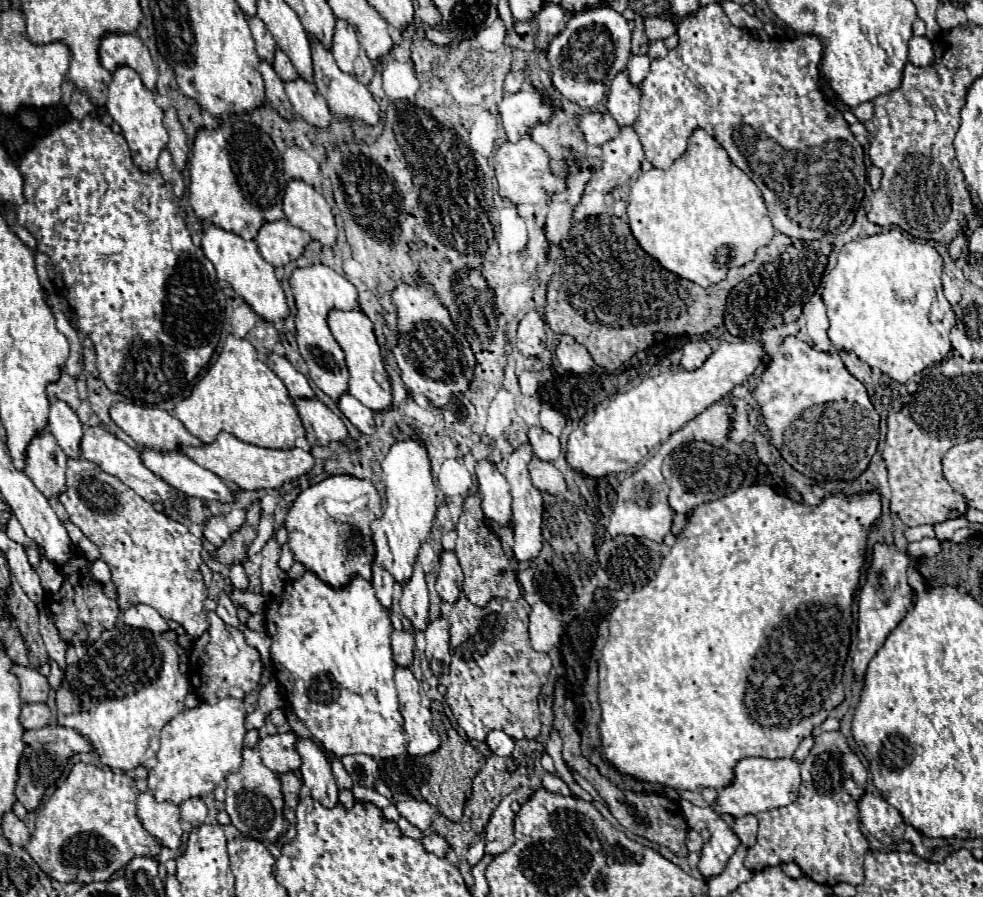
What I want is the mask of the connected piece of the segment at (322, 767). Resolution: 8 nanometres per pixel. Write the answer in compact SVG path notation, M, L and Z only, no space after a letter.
M298 737L296 751L302 759L302 781L310 789L310 795L324 807L334 807L338 803L338 785L322 749L312 739Z

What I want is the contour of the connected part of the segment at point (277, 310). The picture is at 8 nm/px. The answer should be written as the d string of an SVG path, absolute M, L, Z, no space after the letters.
M208 223L202 233L202 249L204 249L204 255L212 261L218 273L218 279L228 281L232 289L254 309L254 313L262 315L268 321L284 319L288 315L286 297L274 275L274 267L260 255L254 241L246 241L236 233L224 231L222 227Z

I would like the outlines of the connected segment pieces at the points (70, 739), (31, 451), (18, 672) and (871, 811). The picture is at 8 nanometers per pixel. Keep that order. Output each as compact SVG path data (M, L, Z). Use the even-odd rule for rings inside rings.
M48 725L36 731L26 731L24 733L24 755L20 759L20 769L18 769L18 785L16 785L16 799L28 809L34 811L42 799L42 793L48 785L52 785L56 779L60 779L60 775L65 771L68 765L68 759L74 753L80 751L90 751L92 743L88 743L88 739L84 739L84 735L80 735L78 731L72 731L68 727L60 727L60 725Z
M50 431L36 435L26 449L24 473L34 481L34 485L46 495L60 495L66 487L66 455L56 443Z
M14 665L12 673L20 679L20 685L22 685L20 697L24 703L44 703L48 699L48 693L50 693L48 679L40 675L36 669Z
M864 793L864 797L858 801L860 821L866 827L870 835L884 843L898 843L902 839L902 833L906 829L902 815L880 795Z

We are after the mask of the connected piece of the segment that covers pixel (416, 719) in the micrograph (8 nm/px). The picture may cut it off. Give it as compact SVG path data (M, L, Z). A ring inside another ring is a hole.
M396 667L396 691L404 729L408 733L408 755L428 755L440 747L440 737L432 727L430 709L420 703L420 683L408 667Z

